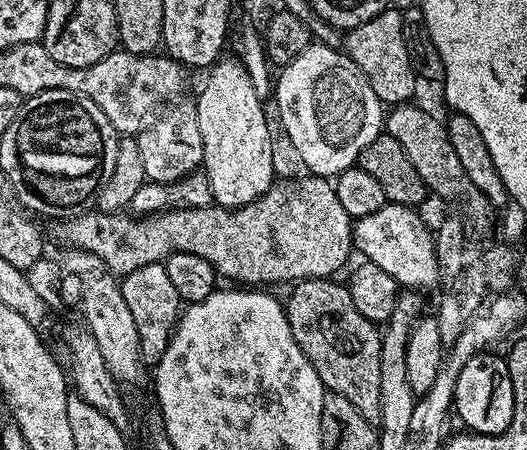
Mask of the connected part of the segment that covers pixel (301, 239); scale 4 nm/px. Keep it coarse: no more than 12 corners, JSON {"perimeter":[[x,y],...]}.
{"perimeter":[[325,176],[240,208],[80,214],[117,276],[194,254],[249,288],[329,278],[354,219]]}

